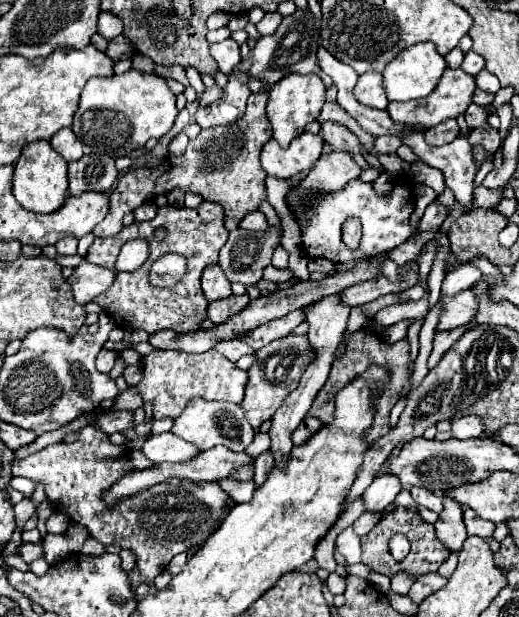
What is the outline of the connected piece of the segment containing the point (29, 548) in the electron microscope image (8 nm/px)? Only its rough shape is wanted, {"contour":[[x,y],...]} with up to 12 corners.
{"contour":[[44,541],[20,543],[18,557],[26,563],[44,557]]}

